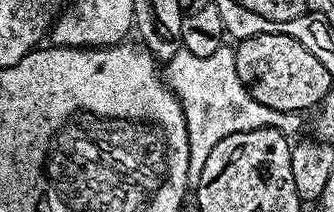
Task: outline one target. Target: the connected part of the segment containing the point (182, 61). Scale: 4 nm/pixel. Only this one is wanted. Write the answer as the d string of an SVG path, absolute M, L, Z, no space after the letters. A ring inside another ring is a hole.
M220 46L218 53L210 53L210 57L194 57L194 53L181 49L174 53L172 59L167 60L166 67L166 82L182 105L186 117L189 180L195 181L200 176L202 165L206 165L206 157L210 157L214 145L234 133L269 127L289 137L301 134L301 116L297 112L270 109L270 105L262 105L250 97L246 85L242 85L238 77L236 53L231 46Z

